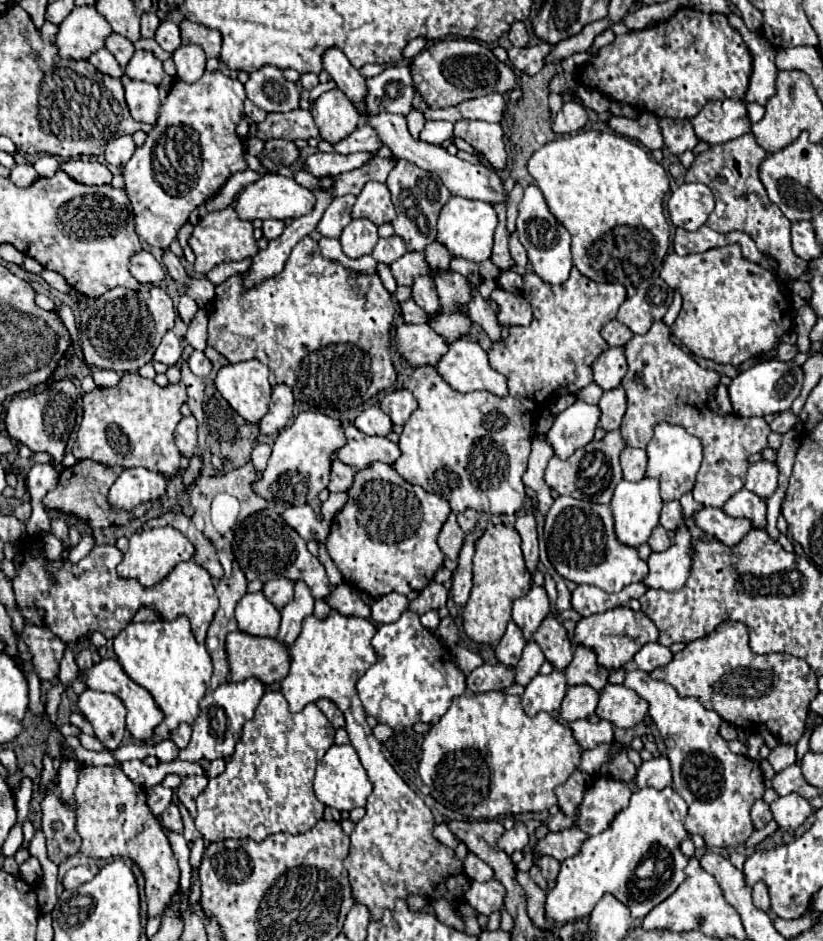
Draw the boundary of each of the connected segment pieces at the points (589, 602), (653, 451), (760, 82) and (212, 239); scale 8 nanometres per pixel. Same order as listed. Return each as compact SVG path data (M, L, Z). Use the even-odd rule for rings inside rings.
M629 584L617 594L601 592L597 586L577 586L571 594L571 606L581 616L591 616L597 612L607 612L611 608L625 606L631 598L641 598L647 592L645 584Z
M659 424L655 428L651 442L647 444L647 456L649 456L649 462L647 462L645 476L657 478L661 482L661 496L665 502L669 502L669 500L679 500L683 494L687 494L693 488L695 474L703 458L703 448L701 448L701 442L695 436L691 436L685 428Z
M729 14L729 22L733 24L733 28L739 30L753 56L753 74L751 74L745 102L757 102L765 106L769 98L775 94L775 80L779 72L775 66L775 50L761 34L747 30L741 16Z
M239 192L235 194L233 202L225 208L225 210L217 210L217 212L209 212L203 220L199 220L199 224L193 230L193 236L189 240L193 252L195 252L195 272L207 274L209 270L213 270L215 266L223 264L223 262L237 262L237 260L245 260L251 258L259 252L255 236L253 236L253 222L249 220L241 220L235 212L235 200L237 200Z

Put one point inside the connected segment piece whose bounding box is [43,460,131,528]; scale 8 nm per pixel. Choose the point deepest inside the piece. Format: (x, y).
(82, 491)

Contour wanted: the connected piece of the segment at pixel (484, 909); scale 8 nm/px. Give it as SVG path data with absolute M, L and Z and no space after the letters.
M497 880L489 882L473 882L471 888L465 892L467 902L481 914L491 916L493 912L499 912L503 908L505 888Z

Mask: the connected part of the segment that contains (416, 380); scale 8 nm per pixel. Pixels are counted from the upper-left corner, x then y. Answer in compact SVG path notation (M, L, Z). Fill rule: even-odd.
M575 266L567 282L553 286L541 280L535 272L523 276L523 296L533 308L533 320L529 326L511 328L507 340L499 340L489 350L489 362L497 372L507 378L509 396L497 398L491 392L457 392L453 390L435 366L419 366L409 380L409 390L419 402L419 408L405 422L399 436L401 456L393 468L403 476L405 482L421 486L425 492L439 494L449 502L455 514L473 508L485 514L515 514L523 508L525 486L521 476L525 474L525 460L531 452L531 424L541 412L563 394L577 394L581 388L593 382L591 364L607 350L607 342L601 338L601 328L617 316L619 304L625 302L627 290L623 284L597 284L585 278Z

